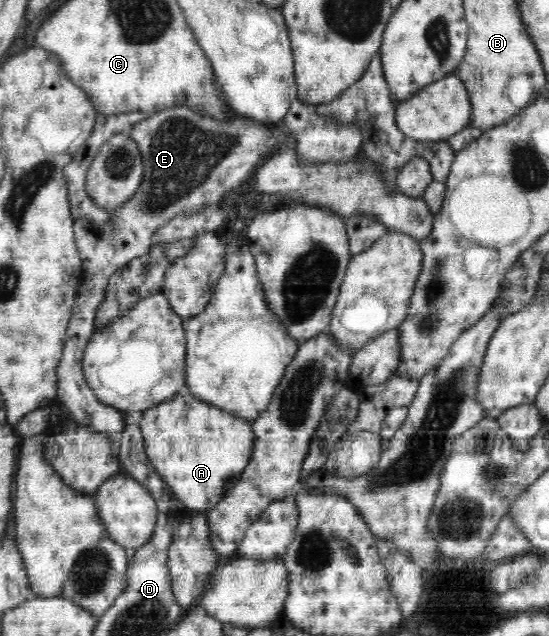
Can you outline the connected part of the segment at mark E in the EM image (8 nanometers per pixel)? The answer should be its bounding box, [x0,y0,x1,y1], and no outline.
[57,107,297,435]

